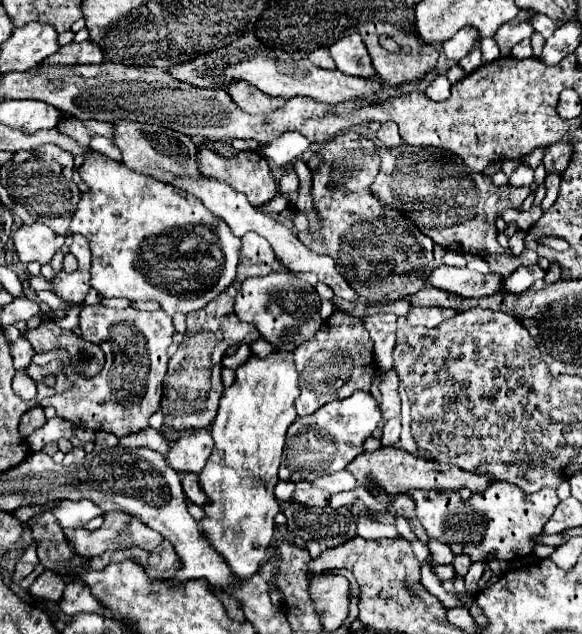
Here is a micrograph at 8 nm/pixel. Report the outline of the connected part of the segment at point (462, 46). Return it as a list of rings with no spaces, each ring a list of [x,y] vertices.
[[[467,26],[467,28],[461,28],[453,38],[443,42],[443,52],[449,60],[459,62],[473,50],[473,46],[477,42],[479,42],[479,32],[475,32],[475,28],[471,28],[471,26]]]

